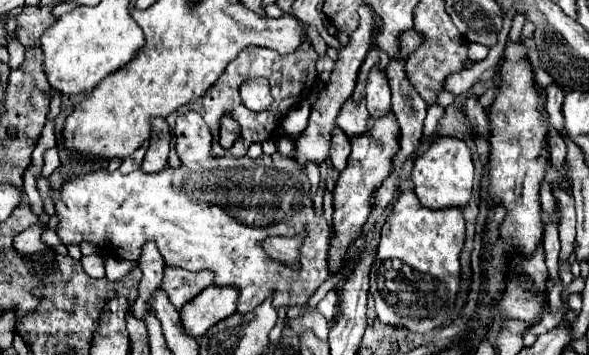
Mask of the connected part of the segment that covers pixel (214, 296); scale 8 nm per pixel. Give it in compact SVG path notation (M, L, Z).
M207 287L193 301L181 307L181 325L189 337L201 339L211 325L231 317L237 309L237 289L233 287Z

